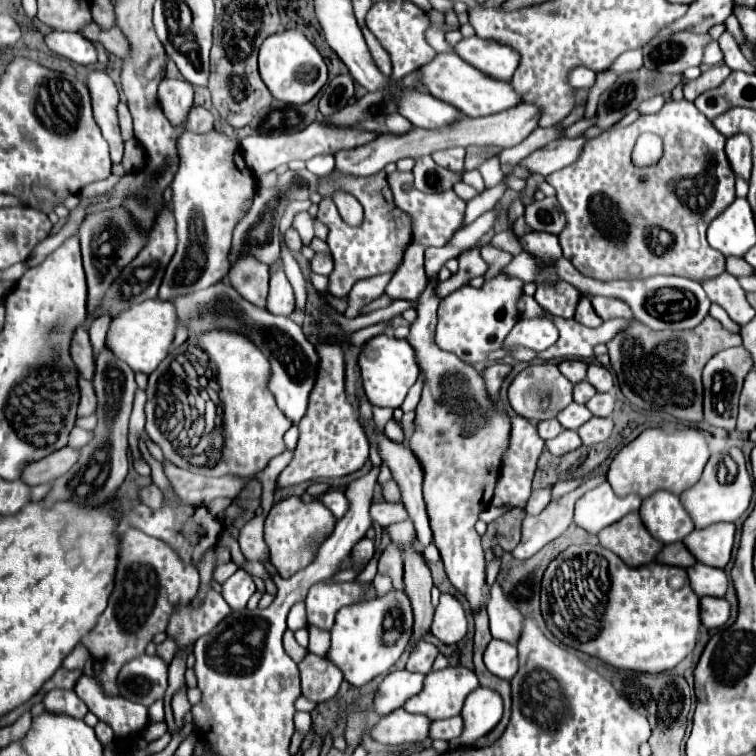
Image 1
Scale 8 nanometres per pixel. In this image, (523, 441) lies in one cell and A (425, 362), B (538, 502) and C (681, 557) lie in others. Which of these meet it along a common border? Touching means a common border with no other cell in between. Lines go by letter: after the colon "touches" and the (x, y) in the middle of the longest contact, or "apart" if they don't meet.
A: touches (501, 461)
B: touches (528, 499)
C: apart

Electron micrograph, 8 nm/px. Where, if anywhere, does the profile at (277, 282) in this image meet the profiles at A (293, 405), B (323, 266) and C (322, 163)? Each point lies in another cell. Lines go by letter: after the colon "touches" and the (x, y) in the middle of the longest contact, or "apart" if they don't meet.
A: touches (276, 314)
B: apart
C: apart

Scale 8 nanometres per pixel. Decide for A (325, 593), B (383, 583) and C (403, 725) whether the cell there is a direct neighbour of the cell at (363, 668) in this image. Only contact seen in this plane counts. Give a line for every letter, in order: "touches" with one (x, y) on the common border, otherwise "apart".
A: touches (347, 606)
B: touches (385, 592)
C: apart

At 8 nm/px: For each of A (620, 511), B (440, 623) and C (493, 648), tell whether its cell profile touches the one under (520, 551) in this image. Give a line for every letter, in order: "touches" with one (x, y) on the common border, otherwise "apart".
A: touches (581, 496)
B: apart
C: apart

